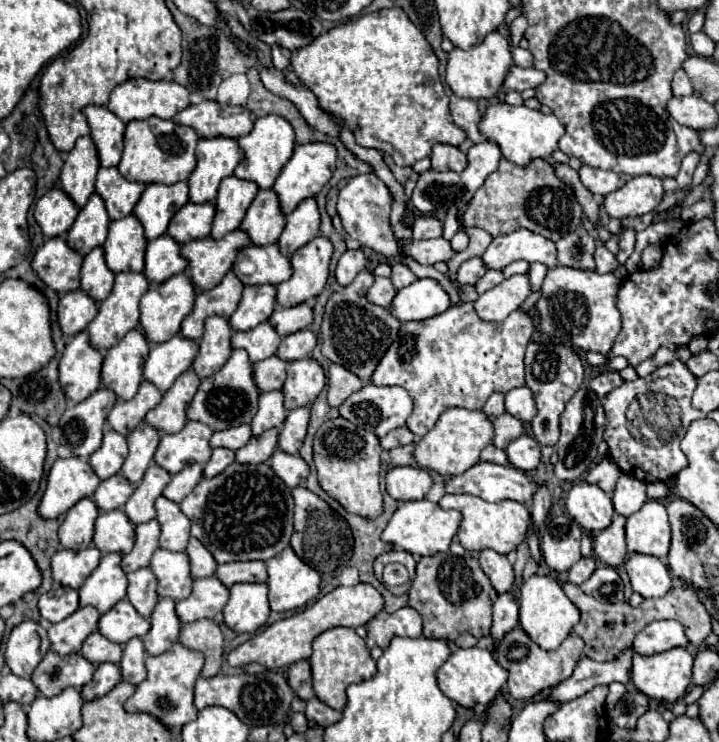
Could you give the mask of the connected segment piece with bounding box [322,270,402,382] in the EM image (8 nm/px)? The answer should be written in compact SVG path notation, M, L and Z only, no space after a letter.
M360 272L352 284L336 290L326 304L326 314L322 322L322 354L334 364L352 370L362 382L370 382L380 358L386 354L388 346L394 342L400 324L392 318L390 308L376 306L368 302L366 292L372 286L374 276L370 272Z

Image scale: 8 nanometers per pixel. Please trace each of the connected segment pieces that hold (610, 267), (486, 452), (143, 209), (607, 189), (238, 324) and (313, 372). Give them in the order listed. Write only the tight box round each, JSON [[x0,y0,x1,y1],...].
[[594,246,620,274],[480,444,508,464],[134,182,188,240],[580,166,624,196],[230,284,276,330],[282,358,326,408]]

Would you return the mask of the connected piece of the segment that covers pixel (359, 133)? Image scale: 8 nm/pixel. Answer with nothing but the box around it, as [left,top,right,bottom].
[292,8,466,166]

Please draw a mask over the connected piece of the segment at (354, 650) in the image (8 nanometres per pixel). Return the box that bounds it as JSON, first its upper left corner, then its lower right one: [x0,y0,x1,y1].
[312,628,376,710]

